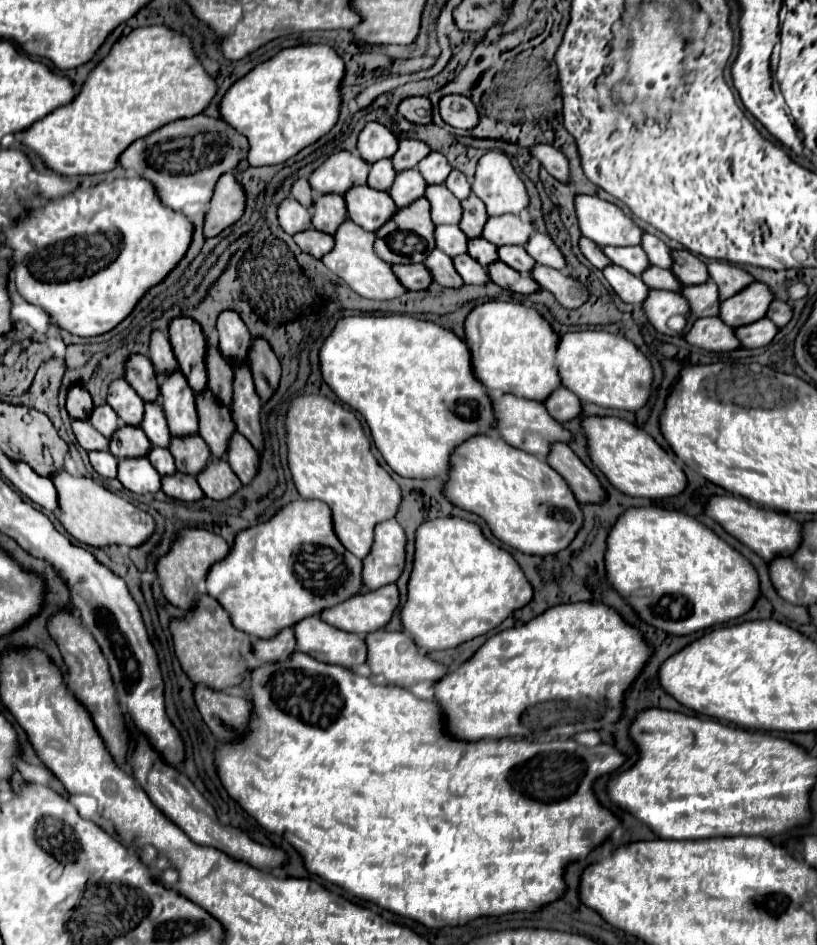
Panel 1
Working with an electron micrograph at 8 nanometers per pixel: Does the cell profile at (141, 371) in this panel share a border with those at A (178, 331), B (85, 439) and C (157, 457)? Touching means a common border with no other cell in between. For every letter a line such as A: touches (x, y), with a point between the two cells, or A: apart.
A: apart
B: apart
C: apart

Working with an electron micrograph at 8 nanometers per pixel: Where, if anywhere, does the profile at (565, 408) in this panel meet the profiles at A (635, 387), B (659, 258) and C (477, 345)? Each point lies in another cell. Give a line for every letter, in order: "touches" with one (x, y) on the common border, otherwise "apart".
A: touches (571, 392)
B: apart
C: touches (551, 392)

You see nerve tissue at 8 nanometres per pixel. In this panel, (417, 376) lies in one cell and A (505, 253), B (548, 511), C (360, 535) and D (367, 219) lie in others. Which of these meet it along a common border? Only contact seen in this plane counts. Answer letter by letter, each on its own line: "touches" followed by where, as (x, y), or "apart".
A: apart
B: touches (456, 446)
C: touches (370, 436)
D: apart

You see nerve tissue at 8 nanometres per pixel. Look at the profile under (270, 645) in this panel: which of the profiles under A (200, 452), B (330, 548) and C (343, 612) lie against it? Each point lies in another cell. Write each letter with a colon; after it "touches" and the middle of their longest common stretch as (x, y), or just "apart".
A: apart
B: touches (274, 636)
C: apart

